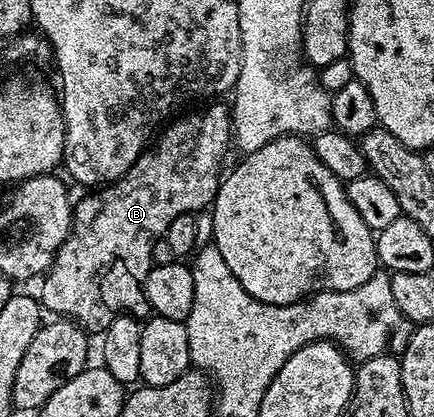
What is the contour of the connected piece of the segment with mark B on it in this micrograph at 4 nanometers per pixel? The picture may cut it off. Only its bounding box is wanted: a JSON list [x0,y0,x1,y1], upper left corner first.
[37,107,233,334]

